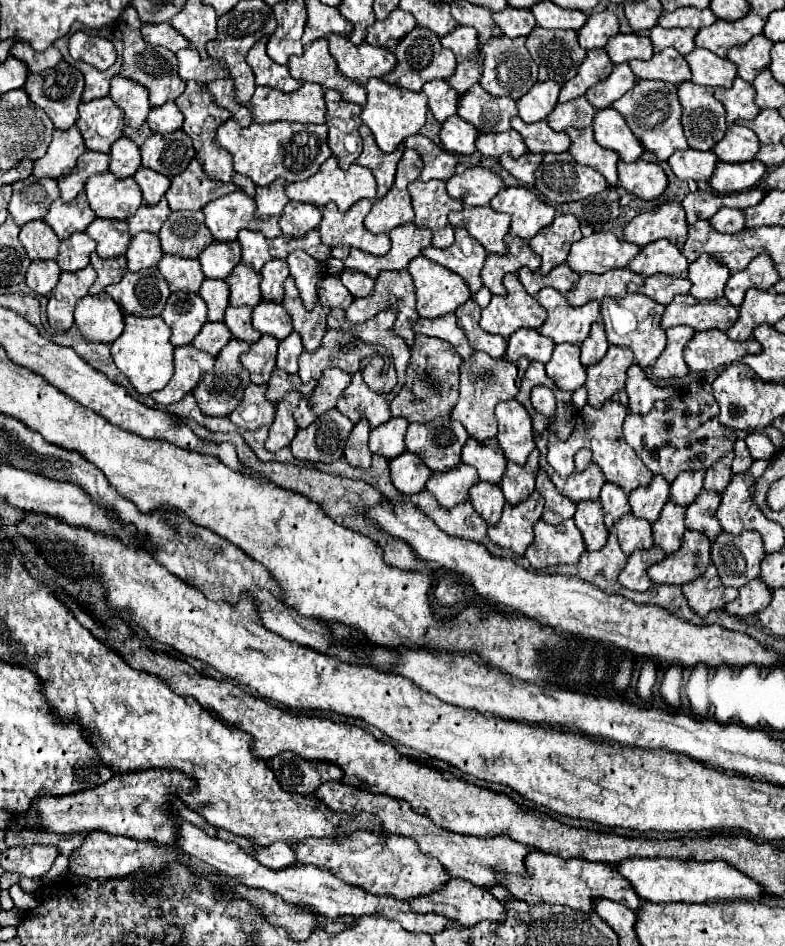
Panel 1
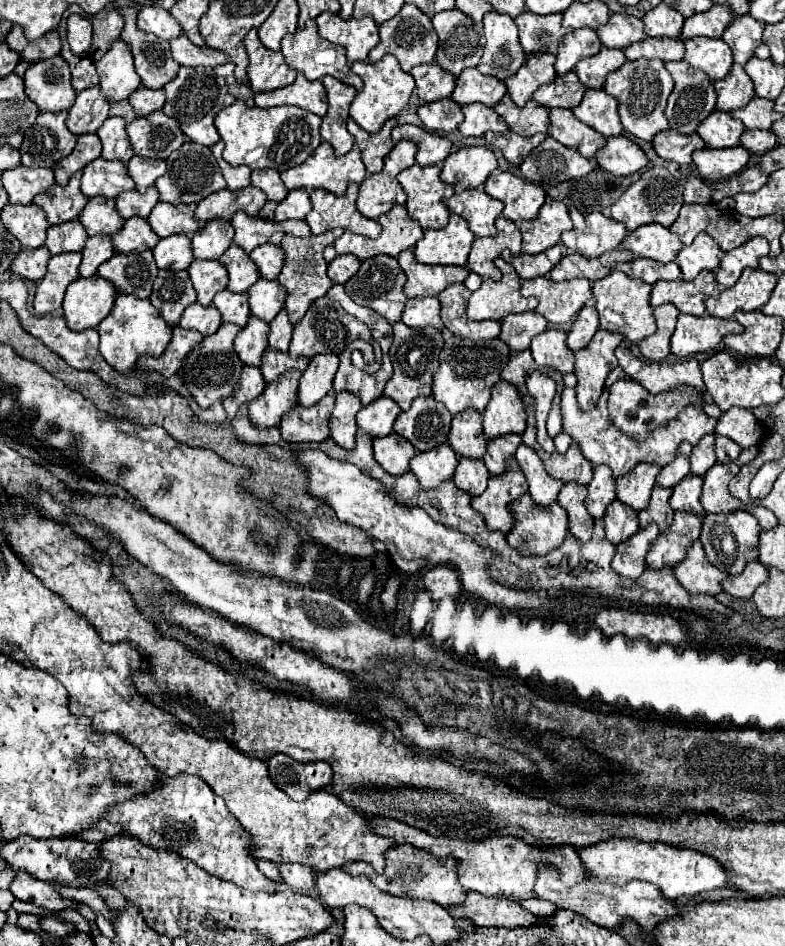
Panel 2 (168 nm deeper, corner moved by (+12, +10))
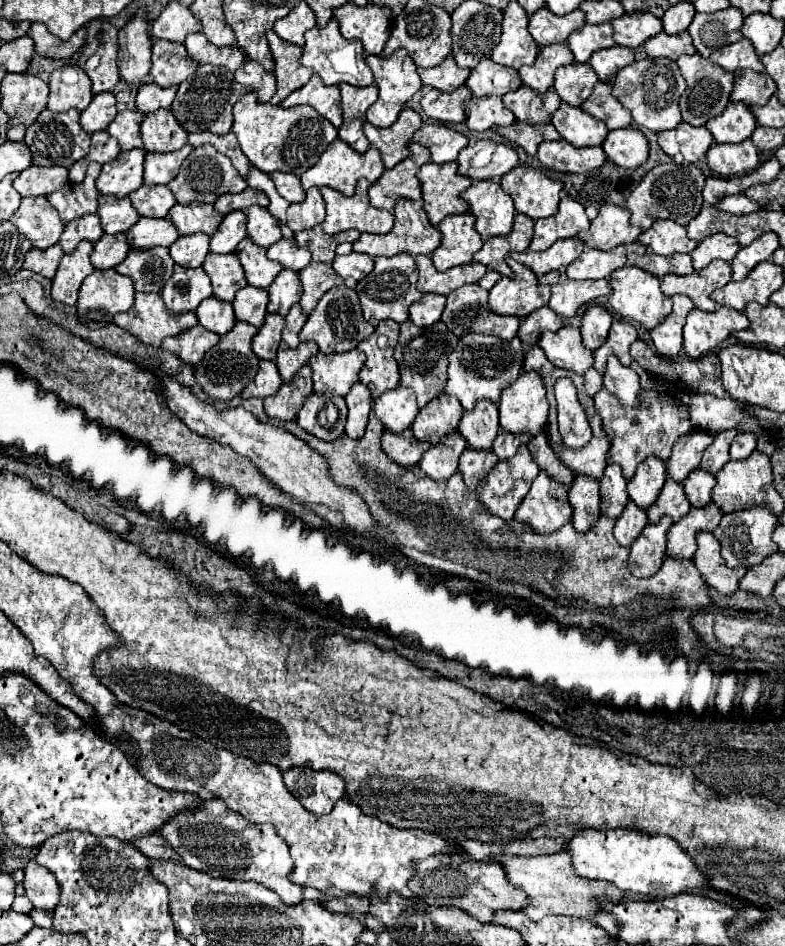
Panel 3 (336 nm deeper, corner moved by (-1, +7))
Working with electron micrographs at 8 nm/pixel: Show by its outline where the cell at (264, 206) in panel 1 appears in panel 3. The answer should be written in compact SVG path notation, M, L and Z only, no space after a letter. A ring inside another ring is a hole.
M276 171L276 173L272 173L270 177L272 177L278 193L280 193L288 203L300 203L302 197L306 197L306 193L304 193L304 189L302 189L302 185L300 185L300 179L298 179L296 175Z

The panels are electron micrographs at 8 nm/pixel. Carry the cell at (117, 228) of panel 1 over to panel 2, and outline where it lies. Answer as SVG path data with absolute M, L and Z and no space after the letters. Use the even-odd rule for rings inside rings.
M95 196L87 202L87 206L83 208L83 212L79 214L81 224L85 226L89 236L95 234L115 234L121 230L123 226L123 218L115 208L115 200L113 198L103 198L103 196Z

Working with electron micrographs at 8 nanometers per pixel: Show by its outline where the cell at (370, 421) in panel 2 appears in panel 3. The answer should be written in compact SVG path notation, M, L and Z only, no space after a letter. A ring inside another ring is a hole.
M398 387L374 401L374 413L390 433L402 433L410 429L418 415L416 397L412 389Z

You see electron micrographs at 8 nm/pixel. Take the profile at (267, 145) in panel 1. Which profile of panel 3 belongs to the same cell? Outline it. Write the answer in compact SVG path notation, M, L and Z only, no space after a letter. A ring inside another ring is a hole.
M254 93L244 95L234 105L232 133L238 137L242 153L254 167L268 175L274 171L284 171L294 173L296 177L300 177L304 171L316 165L326 147L338 137L334 125L328 119L320 117L320 113L312 107L300 105L284 109L272 103L256 103Z

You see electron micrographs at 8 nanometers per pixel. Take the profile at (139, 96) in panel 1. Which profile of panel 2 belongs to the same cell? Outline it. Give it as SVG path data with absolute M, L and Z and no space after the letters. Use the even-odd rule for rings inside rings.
M121 38L113 40L107 54L97 62L97 72L101 76L101 90L109 100L121 102L127 100L141 80L135 74L131 46L125 44Z

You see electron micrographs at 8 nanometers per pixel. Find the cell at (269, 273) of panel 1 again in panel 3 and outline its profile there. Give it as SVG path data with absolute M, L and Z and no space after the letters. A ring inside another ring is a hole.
M282 239L276 245L268 249L268 257L272 261L278 261L284 269L300 271L310 263L310 251L304 247L298 247L294 239Z

